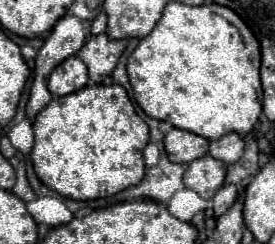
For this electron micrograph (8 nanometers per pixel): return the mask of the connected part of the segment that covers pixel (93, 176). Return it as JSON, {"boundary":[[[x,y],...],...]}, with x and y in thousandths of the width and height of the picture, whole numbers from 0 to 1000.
{"boundary":[[[309,348],[273,381],[193,398],[120,488],[127,602],[113,619],[145,742],[229,807],[324,824],[400,807],[498,758],[527,717],[520,611],[542,586],[542,520],[498,471],[455,357]]]}

